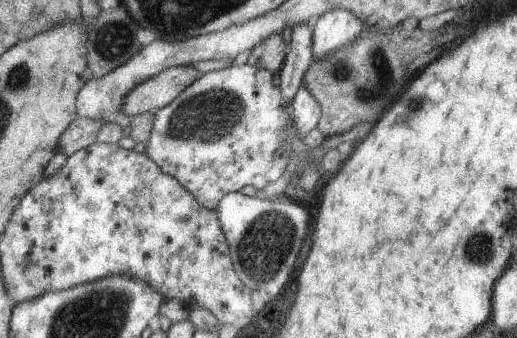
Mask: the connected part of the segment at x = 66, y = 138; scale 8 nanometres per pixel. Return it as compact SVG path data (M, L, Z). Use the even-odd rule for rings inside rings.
M77 118L71 122L68 128L59 137L57 149L69 157L73 153L77 153L80 149L85 149L89 145L97 142L99 129L105 125L107 121L101 119Z

